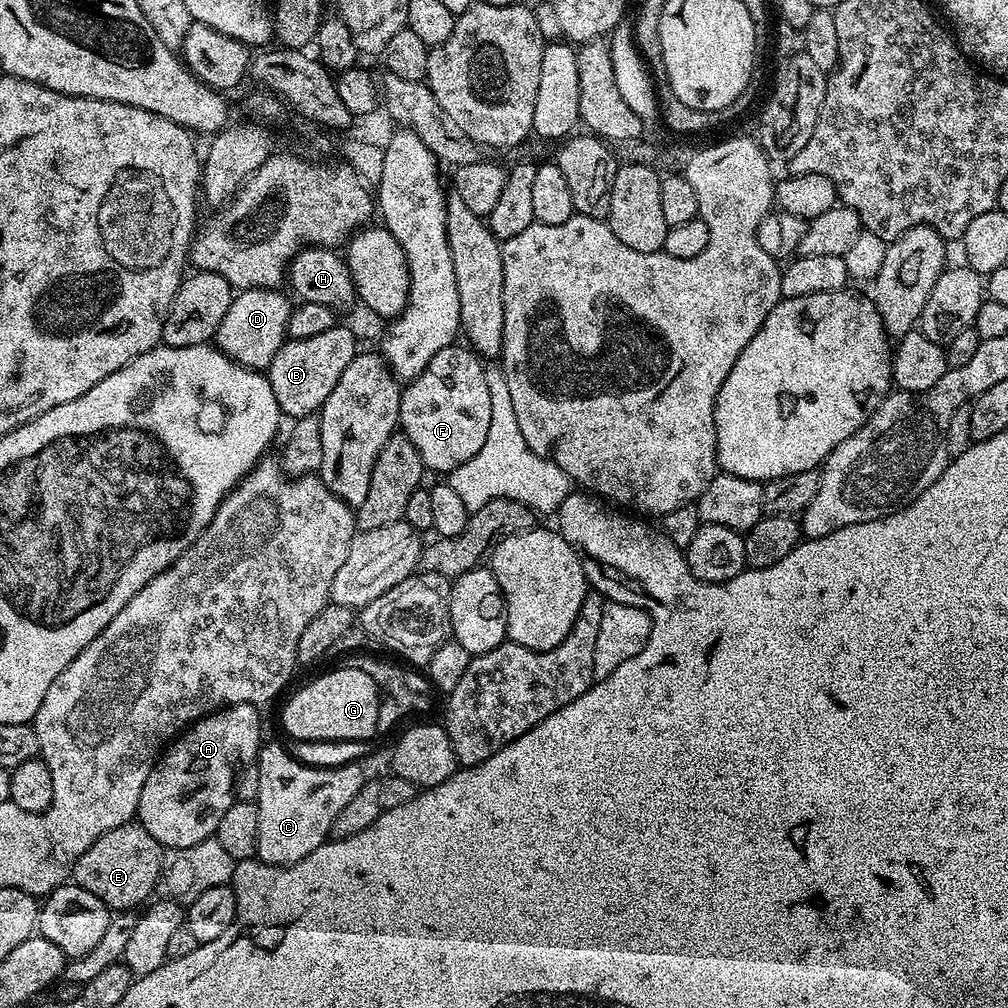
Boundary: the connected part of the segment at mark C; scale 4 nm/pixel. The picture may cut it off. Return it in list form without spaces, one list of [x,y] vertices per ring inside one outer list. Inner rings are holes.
[[[265,743],[260,749],[260,755],[255,761],[258,770],[258,794],[255,798],[256,809],[258,810],[258,850],[256,856],[264,864],[293,864],[306,854],[318,850],[330,836],[334,826],[334,818],[362,790],[366,773],[360,769],[359,763],[342,765],[339,768],[316,768],[302,764],[288,752],[283,743]]]

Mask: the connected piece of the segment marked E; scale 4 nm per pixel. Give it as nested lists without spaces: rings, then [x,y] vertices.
[[[140,823],[123,824],[102,834],[102,838],[78,858],[70,880],[82,886],[82,890],[90,890],[94,898],[102,898],[110,910],[132,910],[137,907],[135,904],[143,905],[149,899],[147,896],[156,892],[164,853],[165,849]]]

